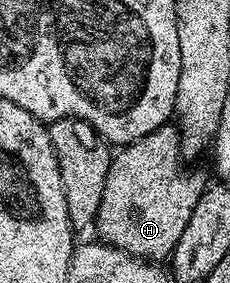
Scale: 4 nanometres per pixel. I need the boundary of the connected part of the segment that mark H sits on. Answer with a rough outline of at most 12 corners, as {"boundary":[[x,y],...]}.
{"boundary":[[172,122],[112,157],[94,225],[167,261],[206,187]]}

